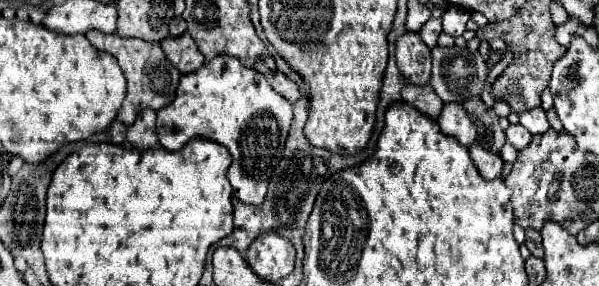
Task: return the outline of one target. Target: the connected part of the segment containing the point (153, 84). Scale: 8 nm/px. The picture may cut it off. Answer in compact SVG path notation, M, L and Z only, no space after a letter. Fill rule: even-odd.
M88 31L86 37L96 49L108 51L116 57L116 61L120 63L122 73L128 81L126 99L124 99L124 103L116 115L118 121L122 121L124 125L130 125L142 109L150 107L150 109L158 111L160 107L168 105L174 99L178 79L180 79L180 71L164 57L160 43L152 43L152 41L136 39L136 37L122 37L118 33L102 33L102 31Z

